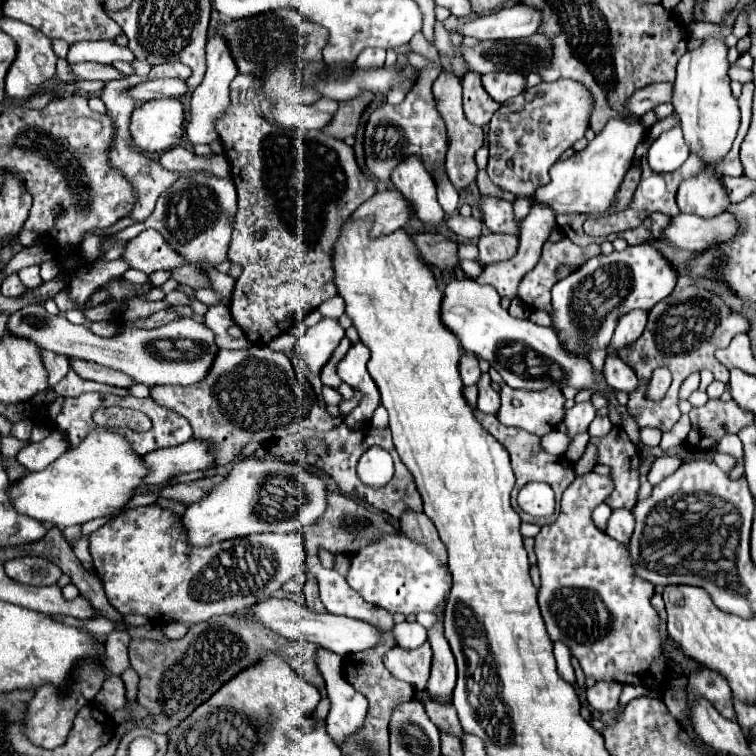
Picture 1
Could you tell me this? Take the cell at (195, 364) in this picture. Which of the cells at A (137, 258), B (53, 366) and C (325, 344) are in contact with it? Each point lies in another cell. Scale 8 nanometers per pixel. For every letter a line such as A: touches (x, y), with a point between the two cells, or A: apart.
A: apart
B: touches (56, 353)
C: apart

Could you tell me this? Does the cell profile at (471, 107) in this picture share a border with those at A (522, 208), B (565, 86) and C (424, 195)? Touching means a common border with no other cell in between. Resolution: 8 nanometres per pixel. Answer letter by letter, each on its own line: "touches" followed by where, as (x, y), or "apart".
A: apart
B: touches (493, 113)
C: apart

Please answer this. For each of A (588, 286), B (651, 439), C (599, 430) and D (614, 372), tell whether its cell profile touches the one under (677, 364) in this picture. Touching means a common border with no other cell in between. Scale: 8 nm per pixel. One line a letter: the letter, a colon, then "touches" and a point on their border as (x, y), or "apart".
A: touches (665, 297)
B: touches (652, 427)
C: apart
D: touches (630, 366)

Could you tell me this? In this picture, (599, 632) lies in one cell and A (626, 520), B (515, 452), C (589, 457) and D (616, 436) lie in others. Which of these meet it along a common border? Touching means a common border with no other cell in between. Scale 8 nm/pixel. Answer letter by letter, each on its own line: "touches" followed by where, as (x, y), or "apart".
A: touches (615, 539)
B: touches (560, 504)
C: touches (584, 473)
D: touches (613, 488)

